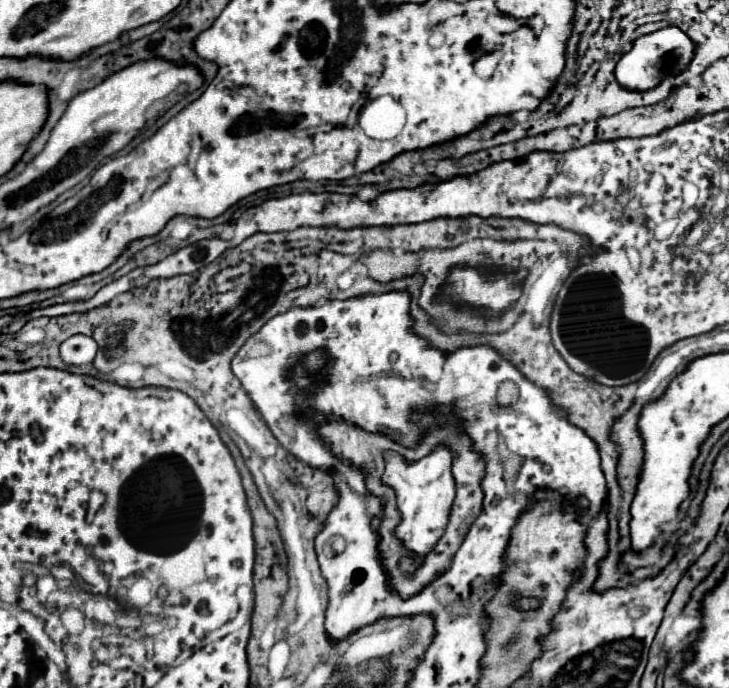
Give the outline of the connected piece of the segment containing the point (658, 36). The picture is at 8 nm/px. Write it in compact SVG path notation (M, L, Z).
M668 26L654 34L646 34L634 42L634 48L626 52L616 66L616 80L630 90L650 90L660 82L660 78L664 78L664 74L668 72L678 74L680 70L684 70L686 64L692 60L692 54L694 54L692 40L676 26Z

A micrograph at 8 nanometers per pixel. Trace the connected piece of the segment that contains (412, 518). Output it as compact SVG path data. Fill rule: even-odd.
M444 444L436 446L428 456L416 462L408 462L402 454L394 450L384 452L386 470L382 474L382 482L394 488L396 506L402 516L400 524L394 528L394 536L408 552L414 552L414 556L402 556L400 560L400 570L406 574L414 574L416 568L424 562L426 554L432 552L438 546L440 538L444 536L444 530L450 518L450 508L456 498L456 482L452 476L454 456L456 454Z

